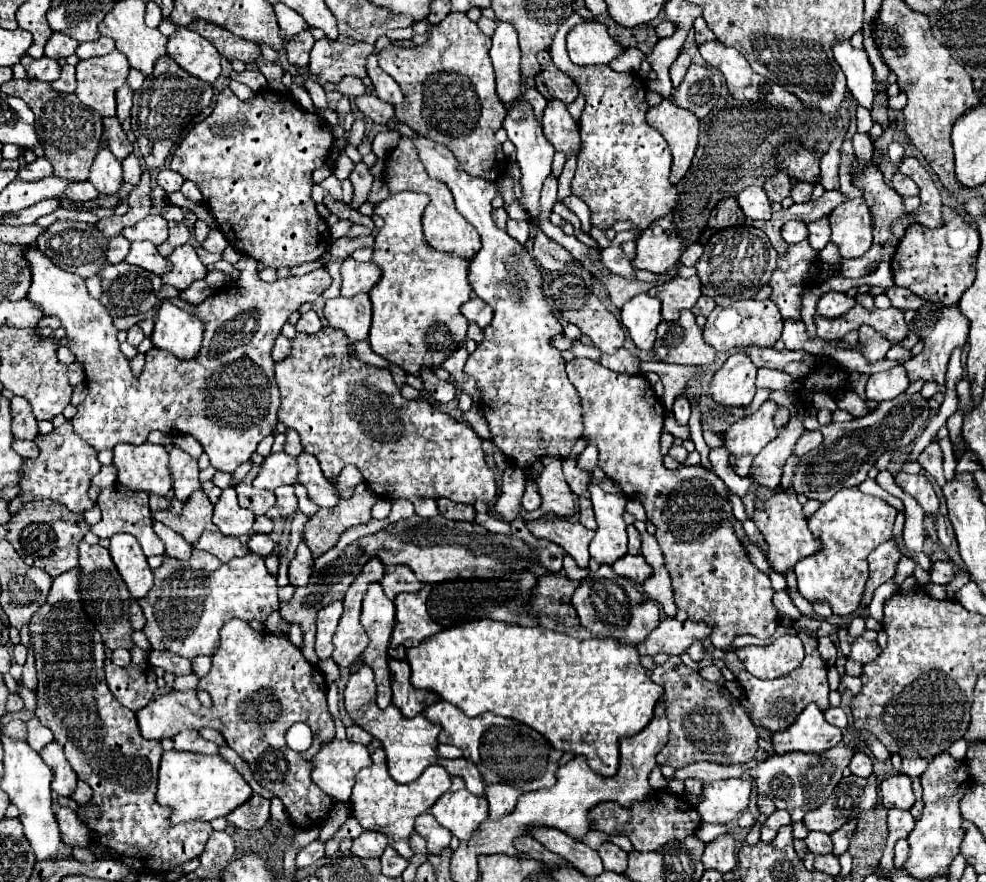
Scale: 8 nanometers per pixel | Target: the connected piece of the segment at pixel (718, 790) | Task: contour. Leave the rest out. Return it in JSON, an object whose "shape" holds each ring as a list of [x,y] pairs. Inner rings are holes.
{"shape":[[[725,778],[713,784],[703,784],[697,812],[703,822],[729,824],[741,810],[747,808],[751,782],[747,778]]]}

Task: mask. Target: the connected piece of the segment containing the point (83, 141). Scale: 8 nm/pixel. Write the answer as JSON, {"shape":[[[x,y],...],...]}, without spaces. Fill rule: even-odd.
{"shape":[[[13,78],[1,84],[1,92],[5,92],[7,96],[23,98],[29,104],[29,108],[35,112],[37,118],[35,130],[41,146],[45,148],[45,156],[51,160],[55,168],[55,176],[69,180],[87,180],[93,158],[101,148],[101,134],[103,134],[101,116],[93,108],[77,100],[75,94],[63,94],[53,90],[49,82],[37,82],[31,78],[25,80]]]}

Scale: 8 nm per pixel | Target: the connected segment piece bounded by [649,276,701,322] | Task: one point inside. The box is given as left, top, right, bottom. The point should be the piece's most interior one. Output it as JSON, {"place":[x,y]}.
{"place":[679,293]}

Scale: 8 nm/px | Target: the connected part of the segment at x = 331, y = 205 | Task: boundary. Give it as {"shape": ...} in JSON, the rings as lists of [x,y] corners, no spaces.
{"shape":[[[325,196],[323,204],[325,204],[325,206],[331,210],[331,214],[335,214],[339,220],[347,220],[349,214],[351,214],[351,208],[349,208],[345,202],[337,202],[337,200],[333,200],[331,196]]]}

